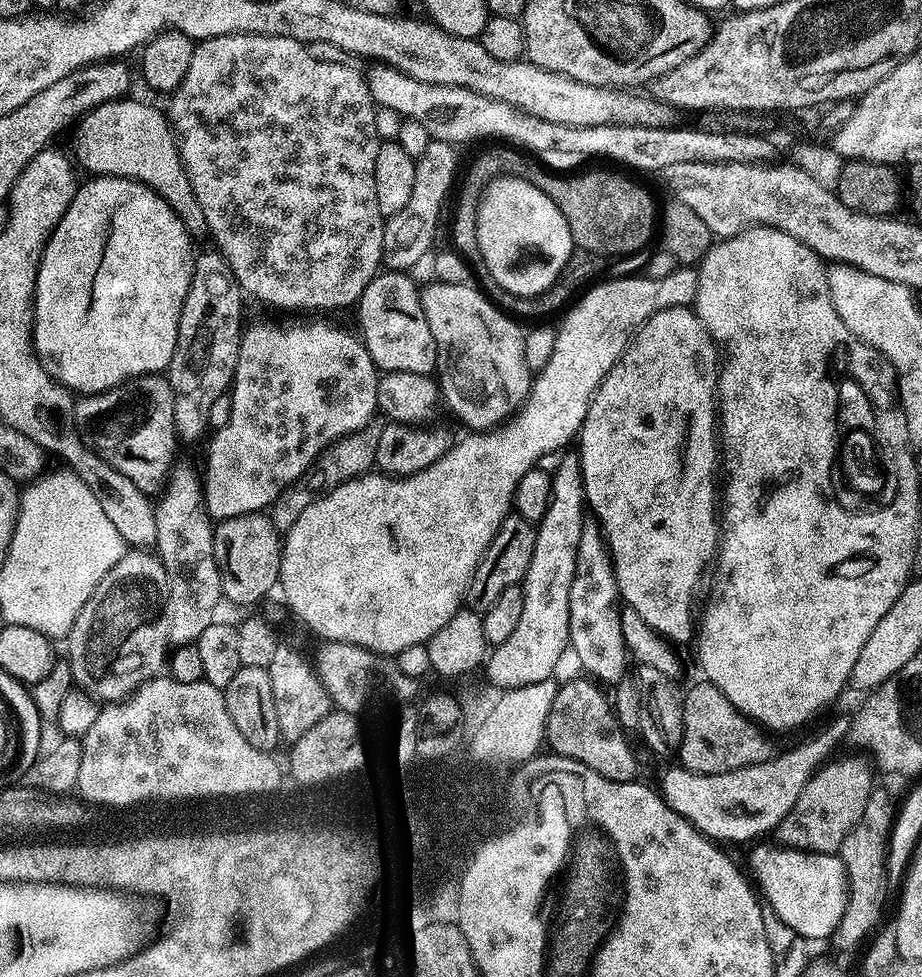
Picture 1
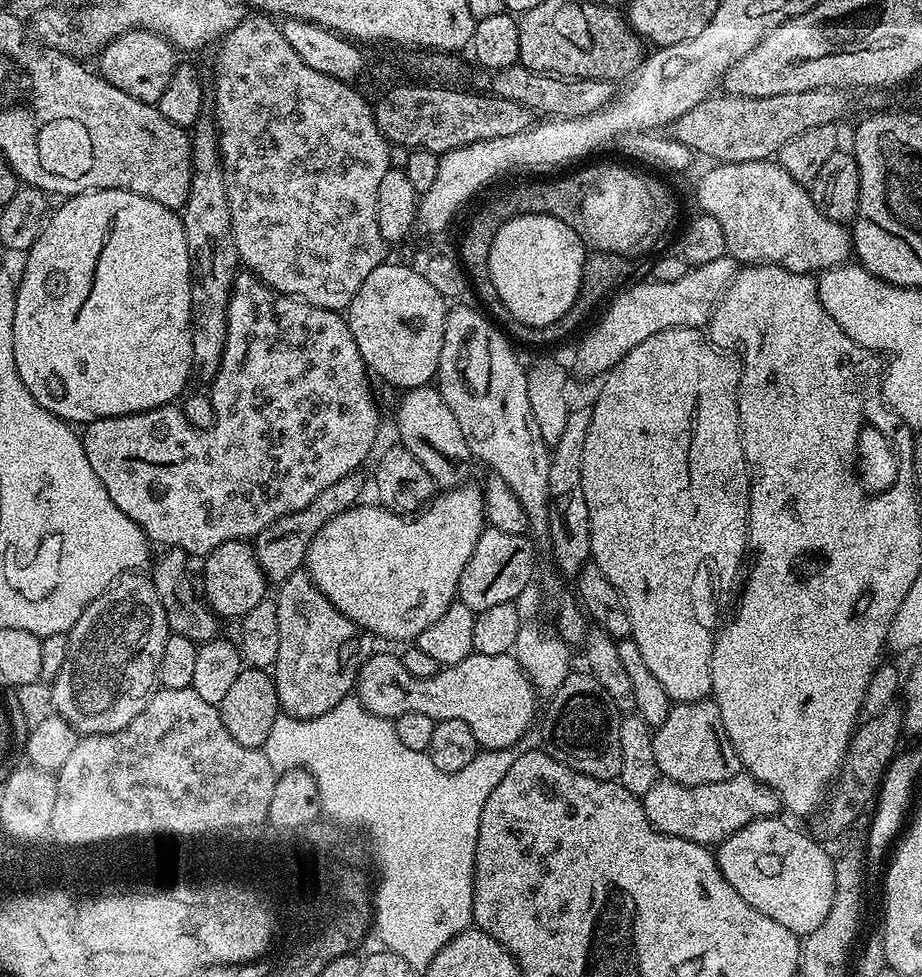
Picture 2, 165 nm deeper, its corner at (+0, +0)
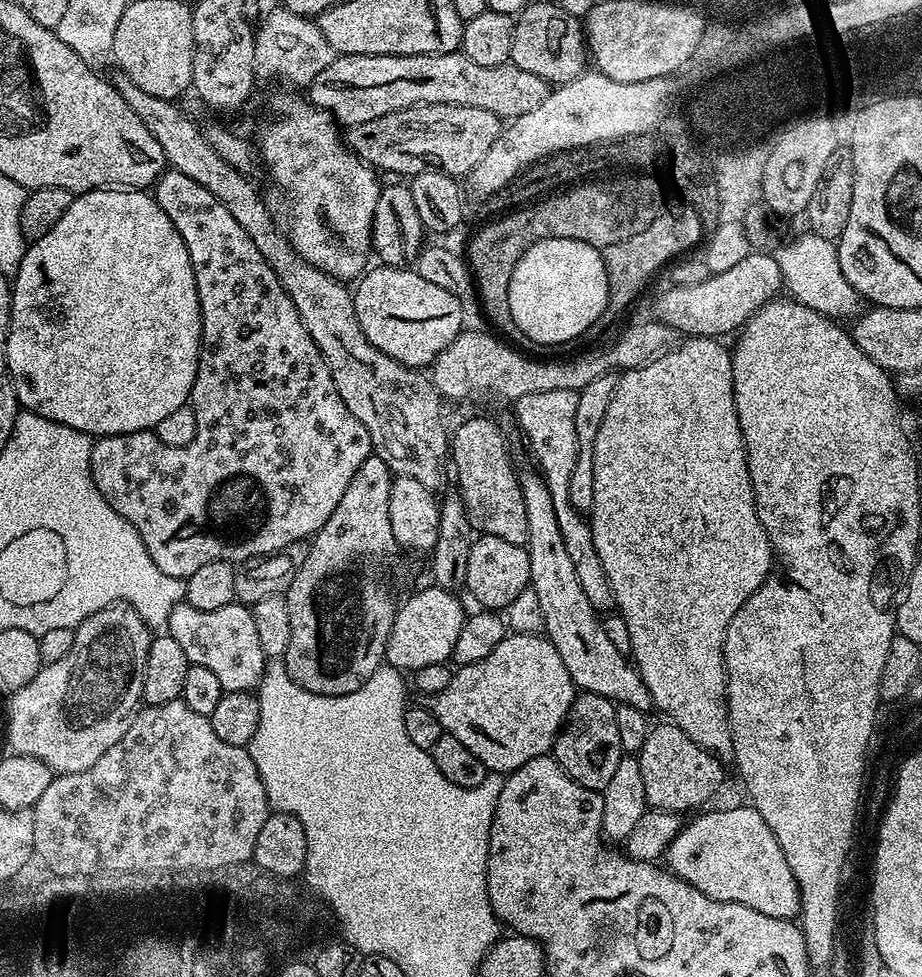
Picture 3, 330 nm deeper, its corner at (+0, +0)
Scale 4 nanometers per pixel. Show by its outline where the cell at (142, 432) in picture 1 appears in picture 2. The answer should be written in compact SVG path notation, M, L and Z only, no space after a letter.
M240 270L232 283L228 303L225 348L228 352L244 352L244 392L240 392L240 396L236 396L236 392L228 392L228 400L220 404L220 411L217 412L220 416L220 428L216 428L216 432L190 426L183 411L172 404L163 404L160 408L151 408L145 412L94 420L82 432L86 458L90 458L90 467L94 469L94 474L98 474L102 486L106 486L106 494L114 498L114 506L118 506L118 510L122 510L126 518L134 521L153 545L181 548L183 552L197 558L207 556L222 542L254 538L262 529L288 512L297 512L302 510L302 506L310 506L310 502L314 502L314 498L318 498L318 494L326 490L326 486L334 486L338 478L346 478L361 467L359 464L371 454L372 447L376 444L376 435L380 432L380 412L376 409L376 400L372 397L371 386L368 385L368 367L364 365L358 342L354 342L354 334L350 334L347 319L339 311L319 308L305 300L282 294L269 284L263 284L254 273Z

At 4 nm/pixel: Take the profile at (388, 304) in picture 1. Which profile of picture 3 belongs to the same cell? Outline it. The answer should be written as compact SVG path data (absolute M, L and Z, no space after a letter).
M411 267L374 268L365 271L355 285L357 288L354 288L362 334L366 334L369 342L378 346L382 354L394 358L398 363L417 370L427 369L465 327L461 297L434 286Z

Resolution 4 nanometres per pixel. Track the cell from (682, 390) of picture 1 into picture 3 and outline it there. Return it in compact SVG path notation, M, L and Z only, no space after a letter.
M710 336L685 339L657 360L651 360L646 367L627 369L617 379L614 398L610 398L606 418L602 418L602 426L598 430L598 442L594 442L594 506L590 513L590 523L594 534L594 550L598 550L606 578L610 578L618 615L626 622L626 630L630 630L631 659L650 690L653 705L657 709L661 708L671 723L690 734L690 738L694 738L698 746L717 758L728 758L732 754L732 731L728 728L728 675L724 672L726 630L734 614L738 614L740 607L769 579L771 572L768 571L772 564L774 568L774 553L772 543L768 541L766 530L756 513L756 499L752 493L752 479L748 469L748 452L744 449L744 435L734 402L732 358L729 349L724 349L720 344L723 343L719 339Z

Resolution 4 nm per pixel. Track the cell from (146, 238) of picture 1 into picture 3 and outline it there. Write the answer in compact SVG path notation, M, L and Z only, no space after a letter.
M119 186L110 188L93 188L91 192L81 192L70 202L70 210L58 218L58 223L54 225L54 230L50 234L42 234L42 238L31 241L28 244L26 254L22 258L22 266L18 266L18 274L11 281L12 289L12 314L8 318L8 341L6 342L6 358L8 359L8 375L12 377L12 385L16 391L16 403L21 409L38 414L42 418L50 418L54 422L62 422L79 432L86 432L93 438L101 436L117 436L118 434L130 434L131 432L146 432L155 429L162 418L167 418L173 410L185 407L189 403L188 395L191 394L192 388L197 387L196 371L199 366L200 346L201 346L201 323L200 323L200 299L196 289L196 275L190 262L190 254L186 250L186 242L174 230L174 222L166 218L162 206L147 191L144 190L125 190Z

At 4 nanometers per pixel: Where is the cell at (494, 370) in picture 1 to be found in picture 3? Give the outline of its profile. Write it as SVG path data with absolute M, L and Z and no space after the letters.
M521 471L519 478L522 502L526 502L526 547L532 575L530 587L534 594L538 594L538 603L542 605L543 631L554 650L562 654L562 662L566 662L572 683L580 692L593 692L616 704L629 704L634 706L634 710L651 713L654 705L650 690L629 657L619 652L610 638L606 638L601 617L590 606L586 594L582 594L582 586L578 586L578 577L574 574L574 562L570 562L566 546L562 543L554 504L550 502L550 490L546 490L539 471L531 471Z

